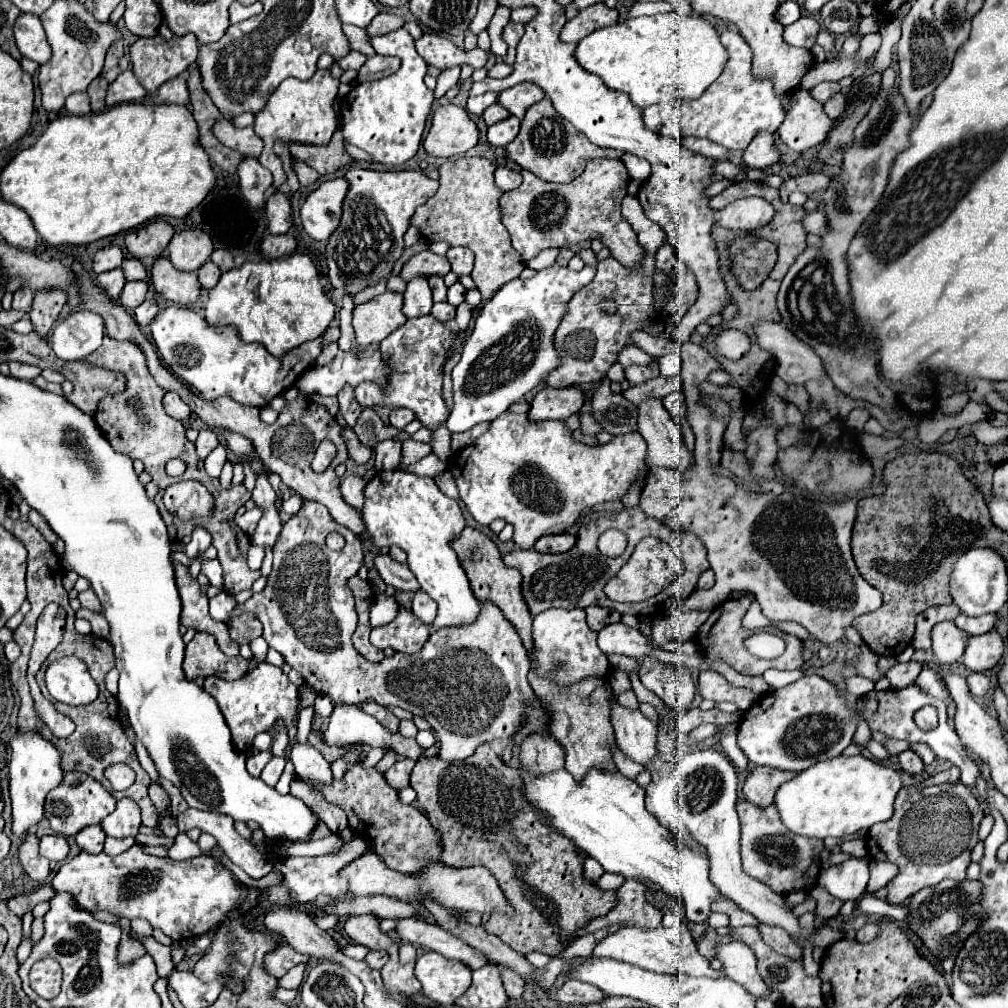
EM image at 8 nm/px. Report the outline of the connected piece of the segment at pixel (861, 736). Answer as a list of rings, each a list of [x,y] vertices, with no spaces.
[[[860,719],[858,728],[853,736],[853,742],[865,746],[871,739],[872,739],[871,730],[869,729],[866,721],[864,719]]]

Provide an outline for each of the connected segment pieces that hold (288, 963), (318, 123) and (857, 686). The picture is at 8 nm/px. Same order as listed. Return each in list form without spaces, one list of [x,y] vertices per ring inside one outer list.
[[[277,939],[277,947],[273,951],[269,951],[265,957],[263,957],[263,967],[269,975],[273,977],[283,977],[291,967],[299,965],[299,963],[307,963],[309,957],[297,953],[291,945],[287,945],[283,939]]]
[[[317,69],[317,73],[309,81],[285,79],[279,89],[269,97],[263,111],[255,115],[255,133],[263,139],[263,151],[259,155],[259,163],[273,173],[273,189],[279,189],[287,175],[283,171],[281,157],[273,151],[275,141],[287,143],[307,143],[307,145],[327,145],[331,135],[335,133],[337,115],[333,111],[333,101],[337,97],[339,79],[331,77],[329,69]]]
[[[853,675],[853,677],[845,677],[845,693],[853,695],[853,697],[863,697],[865,693],[873,691],[875,683],[865,679],[865,677],[859,677],[859,675]]]

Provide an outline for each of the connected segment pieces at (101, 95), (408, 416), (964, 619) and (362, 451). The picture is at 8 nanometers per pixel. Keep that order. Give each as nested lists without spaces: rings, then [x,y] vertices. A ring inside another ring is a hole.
[[[97,77],[89,87],[87,93],[91,97],[91,111],[103,111],[105,109],[105,93],[109,83],[103,77]]]
[[[395,409],[395,411],[391,411],[391,415],[389,415],[391,427],[397,427],[397,429],[405,429],[405,425],[411,423],[413,419],[415,419],[415,415],[413,415],[409,409]]]
[[[959,615],[955,619],[955,623],[967,631],[969,635],[983,635],[987,631],[993,629],[995,625],[995,615],[981,615],[981,617],[967,617],[967,615]]]
[[[345,427],[343,429],[343,439],[347,443],[347,449],[349,449],[349,457],[357,463],[357,465],[365,465],[371,457],[371,449],[367,449],[365,445],[361,445],[361,441],[357,439],[355,431],[351,427]]]

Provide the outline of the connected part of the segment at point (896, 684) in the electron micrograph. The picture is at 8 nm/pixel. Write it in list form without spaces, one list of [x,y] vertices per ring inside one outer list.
[[[895,661],[895,665],[887,671],[887,679],[891,681],[893,689],[903,689],[903,687],[909,687],[915,683],[921,669],[923,669],[923,665],[919,661],[907,661],[907,663]]]

